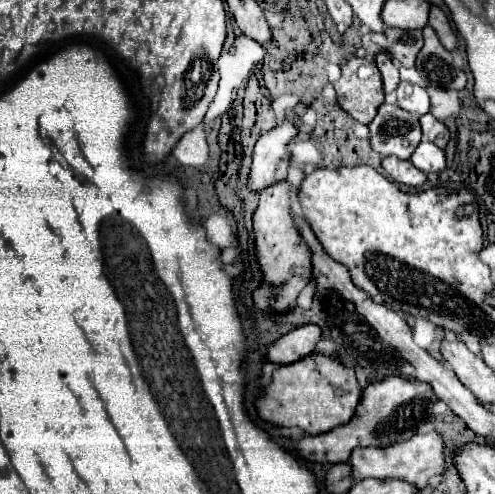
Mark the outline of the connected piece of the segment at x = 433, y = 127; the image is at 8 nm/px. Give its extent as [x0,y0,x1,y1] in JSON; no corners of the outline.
[420,113,450,149]

